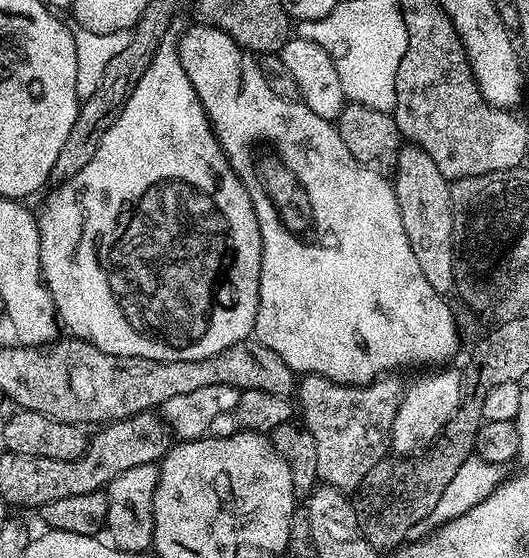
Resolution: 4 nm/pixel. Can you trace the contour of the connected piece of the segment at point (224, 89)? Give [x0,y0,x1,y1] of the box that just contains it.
[174,25,460,387]

